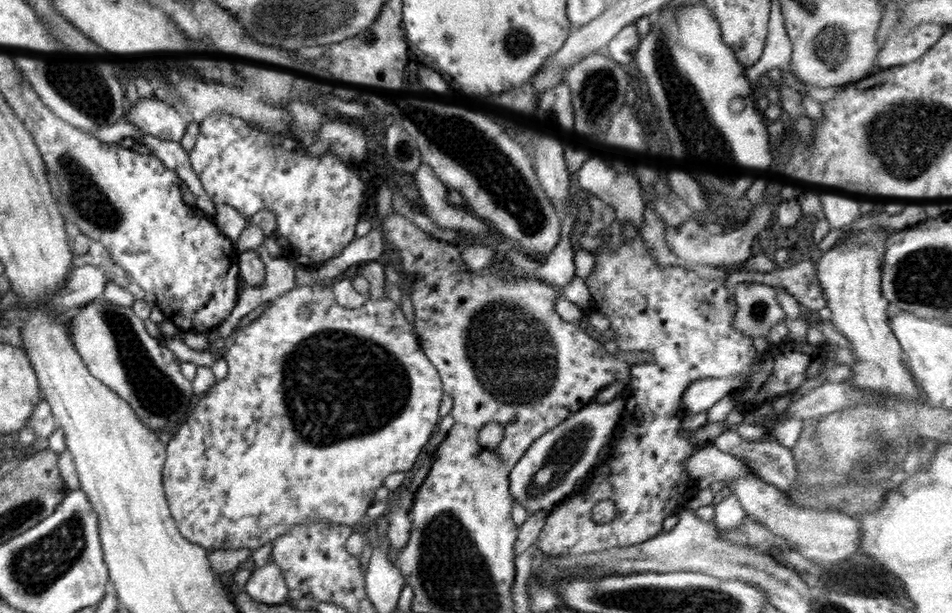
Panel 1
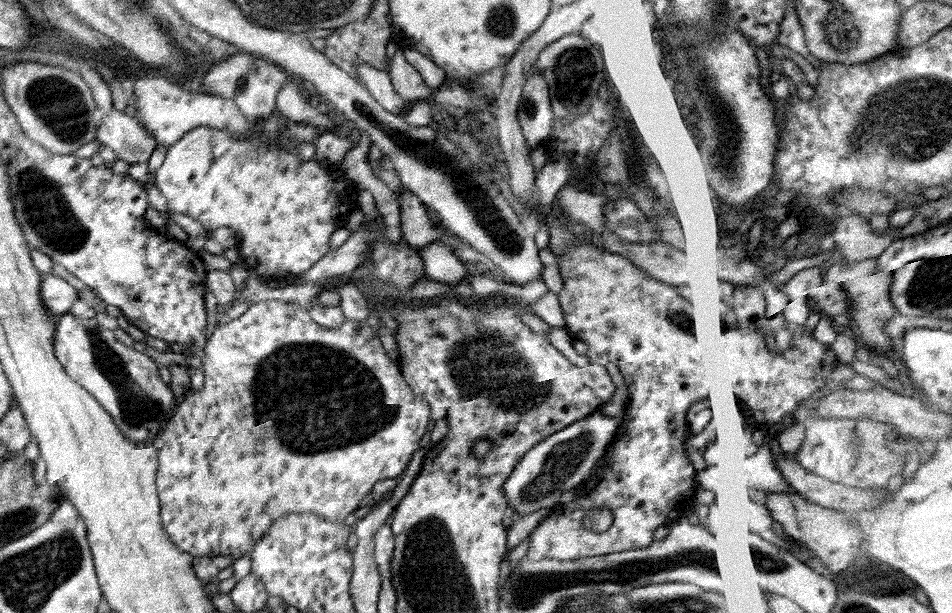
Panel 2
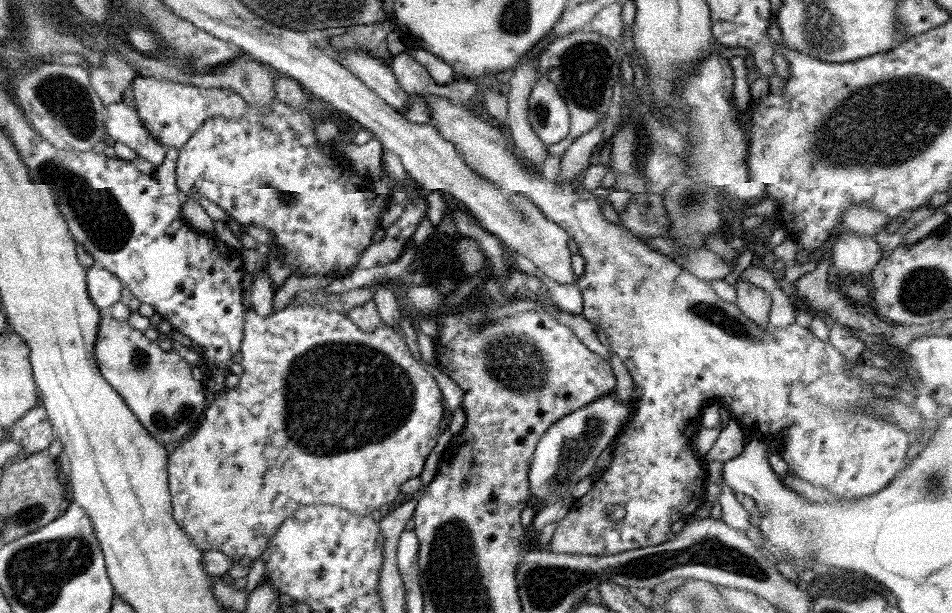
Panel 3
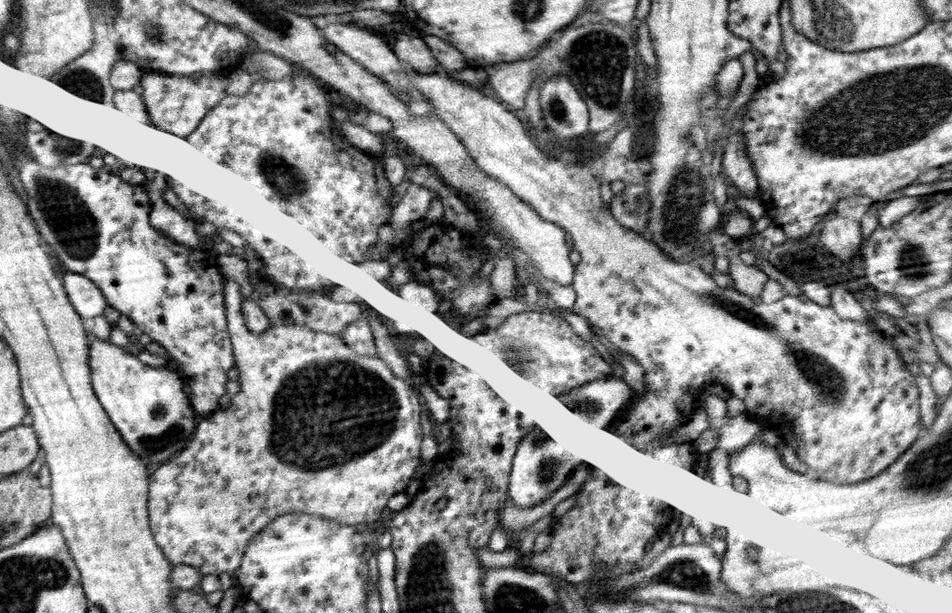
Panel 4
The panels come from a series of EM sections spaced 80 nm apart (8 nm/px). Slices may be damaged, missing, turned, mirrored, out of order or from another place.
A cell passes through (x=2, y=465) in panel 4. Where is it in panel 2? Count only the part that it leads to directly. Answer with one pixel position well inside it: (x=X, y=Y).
(x=13, y=430)

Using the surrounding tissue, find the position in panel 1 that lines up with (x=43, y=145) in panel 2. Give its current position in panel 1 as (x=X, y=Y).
(x=71, y=125)

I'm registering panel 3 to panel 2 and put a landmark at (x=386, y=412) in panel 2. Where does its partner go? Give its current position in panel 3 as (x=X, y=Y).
(x=403, y=410)

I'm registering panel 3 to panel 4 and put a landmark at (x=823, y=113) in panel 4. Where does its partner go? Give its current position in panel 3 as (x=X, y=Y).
(x=816, y=123)

